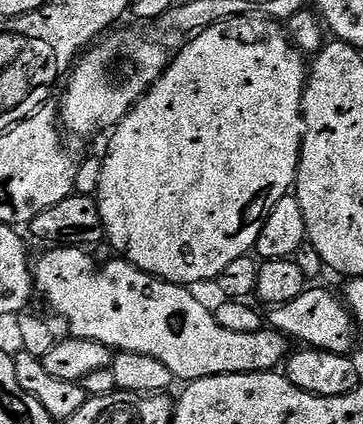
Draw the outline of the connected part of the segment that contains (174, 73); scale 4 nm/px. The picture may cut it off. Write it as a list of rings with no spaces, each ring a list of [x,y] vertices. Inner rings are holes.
[[[235,16],[232,20],[222,20],[202,32],[194,33],[188,39],[191,41],[176,54],[175,61],[164,67],[147,93],[131,105],[129,114],[125,114],[125,118],[110,133],[107,156],[102,157],[101,186],[97,193],[105,240],[119,251],[116,253],[122,259],[157,280],[184,286],[196,286],[206,280],[218,281],[225,266],[254,249],[261,226],[265,226],[265,218],[269,218],[269,210],[273,210],[273,206],[277,206],[277,202],[281,202],[281,198],[285,198],[295,187],[295,176],[299,173],[299,150],[303,147],[303,88],[307,85],[309,64],[304,53],[291,43],[286,31],[276,21],[260,16]]]

